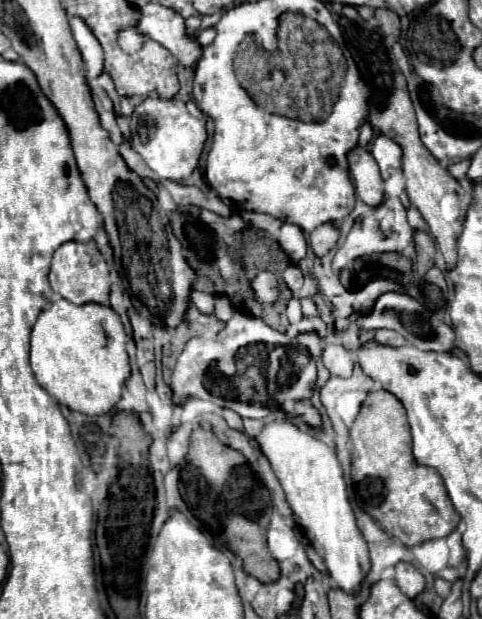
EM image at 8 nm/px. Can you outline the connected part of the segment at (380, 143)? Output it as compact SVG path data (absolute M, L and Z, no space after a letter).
M380 134L380 136L376 136L376 138L372 140L370 156L376 160L376 164L378 164L380 172L382 172L382 178L386 180L390 168L400 168L402 148L396 146L390 138L384 138L384 136Z

